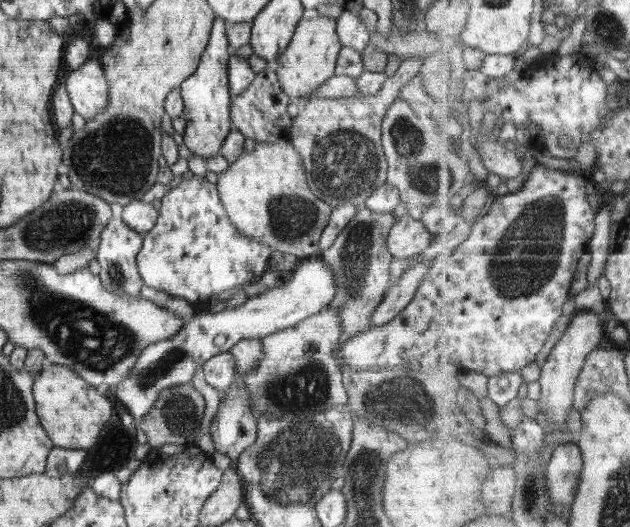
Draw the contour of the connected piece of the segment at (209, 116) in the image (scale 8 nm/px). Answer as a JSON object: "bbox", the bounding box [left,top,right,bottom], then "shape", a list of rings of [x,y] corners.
{"bbox":[180,17,232,158],"shape":[[[216,17],[209,34],[209,42],[201,55],[201,62],[196,71],[180,86],[186,120],[184,144],[194,155],[211,158],[215,154],[220,154],[221,146],[232,130],[229,110],[231,95],[228,85],[228,62],[231,50],[226,22]]]}

